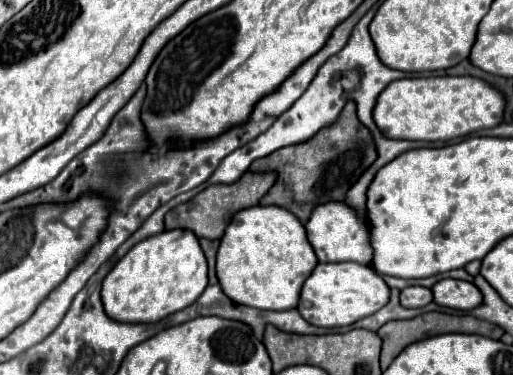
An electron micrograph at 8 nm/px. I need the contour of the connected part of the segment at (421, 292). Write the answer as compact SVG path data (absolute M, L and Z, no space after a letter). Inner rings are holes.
M406 287L400 293L402 307L424 307L432 301L432 291L426 287Z

